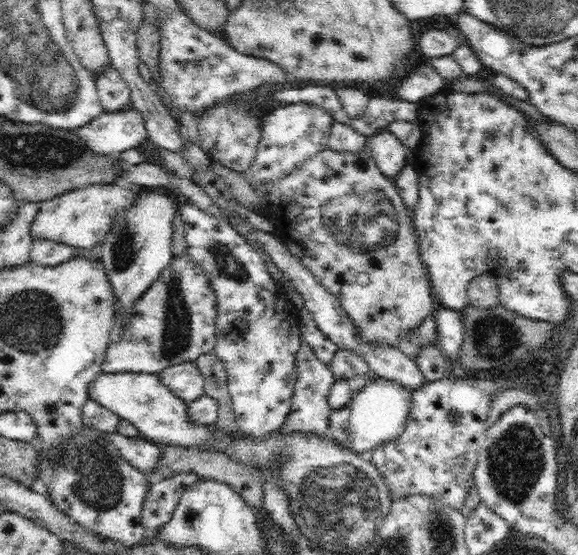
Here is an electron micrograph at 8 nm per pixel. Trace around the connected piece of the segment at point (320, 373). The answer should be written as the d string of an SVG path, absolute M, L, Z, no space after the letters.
M306 342L301 343L296 354L296 383L292 396L292 409L288 419L281 424L278 432L281 434L316 434L326 438L329 431L330 390L337 382L332 375L332 370L324 364Z

